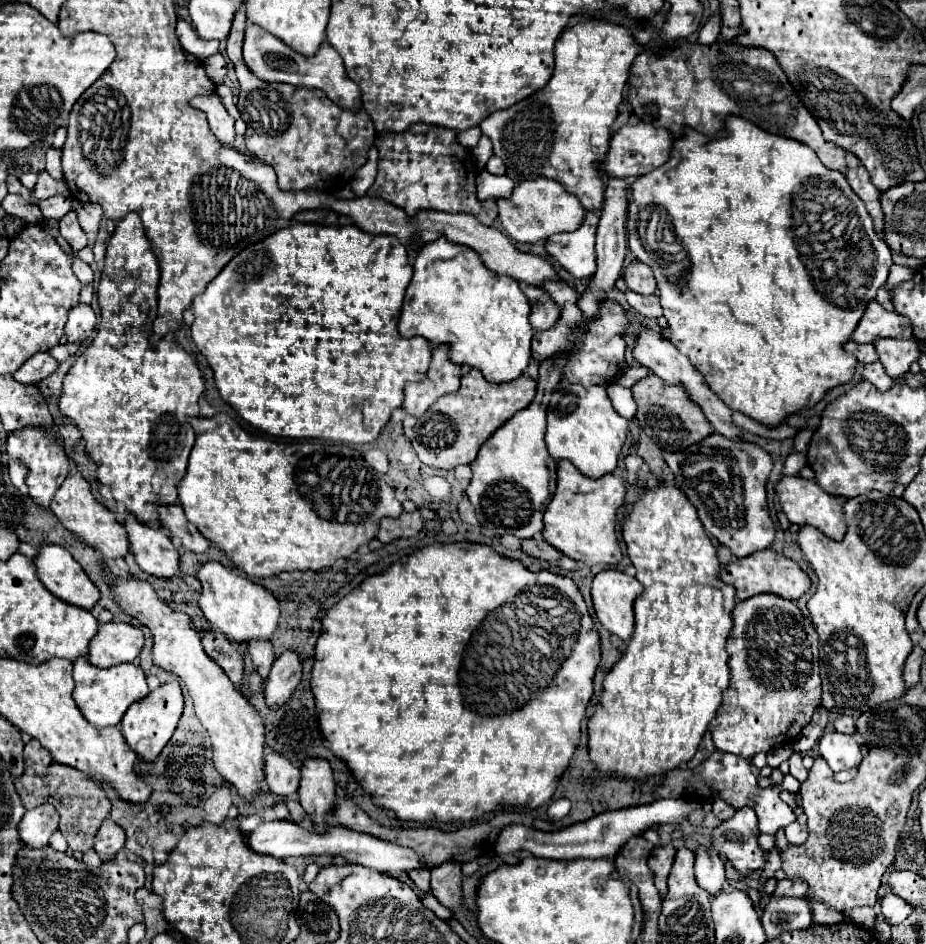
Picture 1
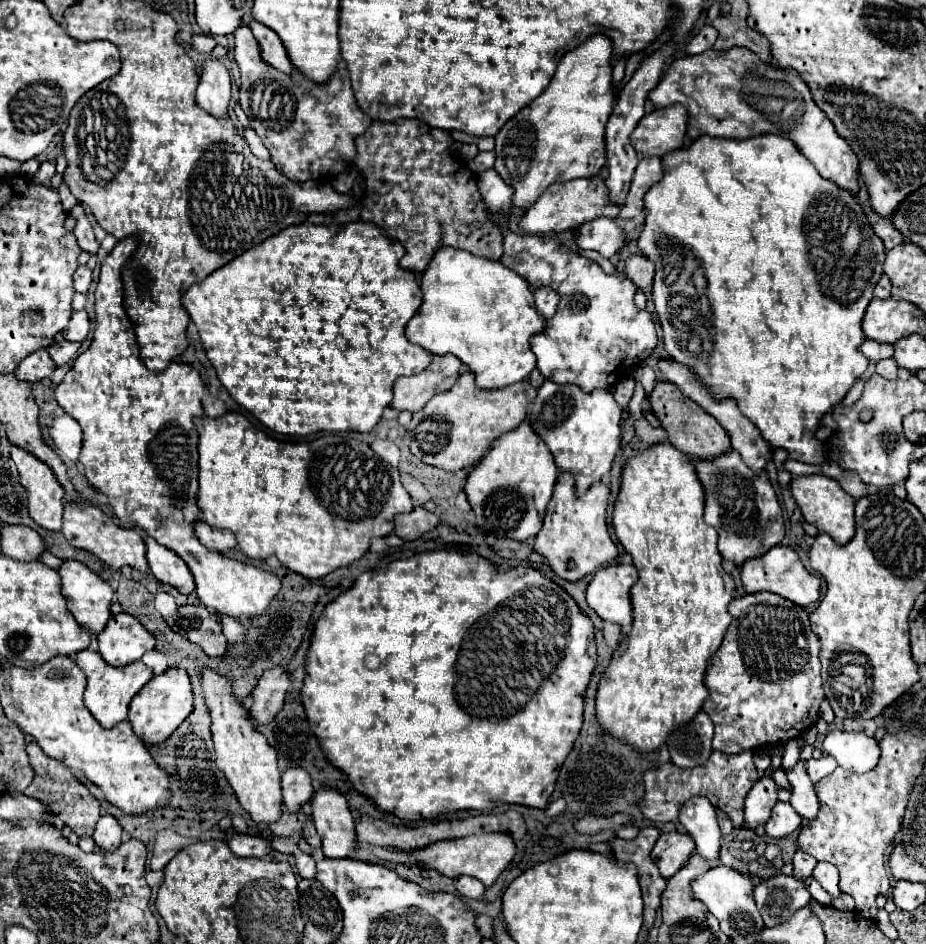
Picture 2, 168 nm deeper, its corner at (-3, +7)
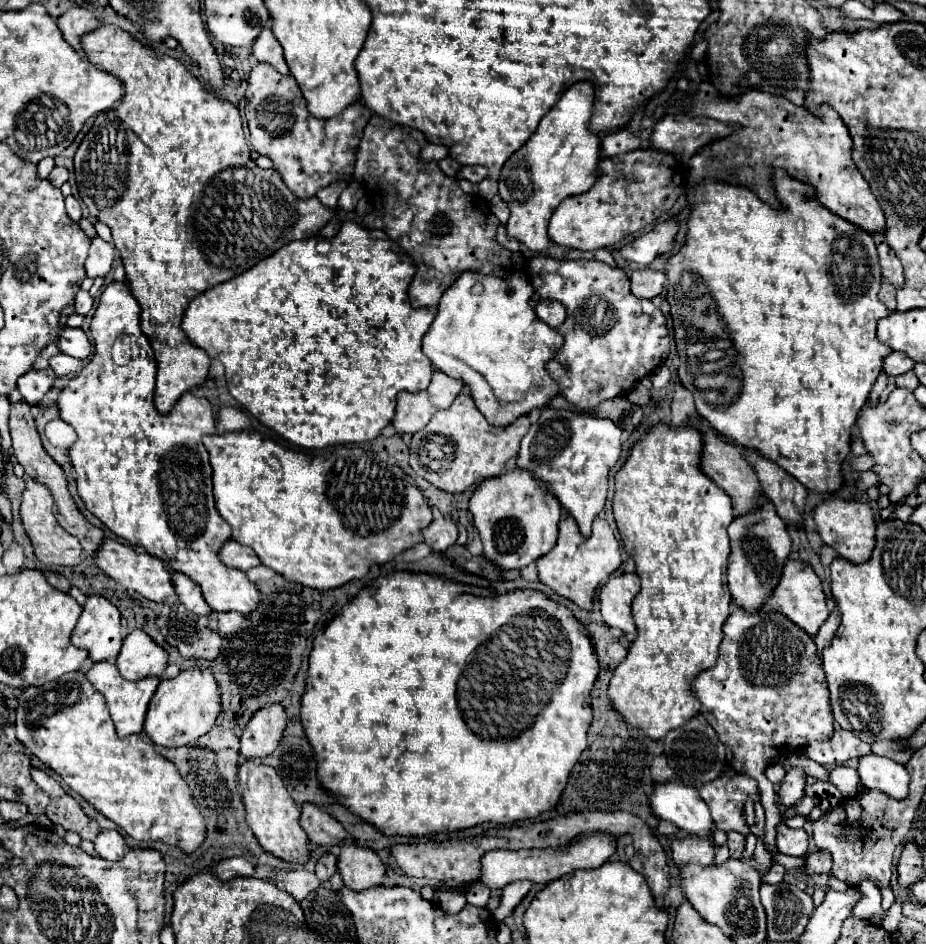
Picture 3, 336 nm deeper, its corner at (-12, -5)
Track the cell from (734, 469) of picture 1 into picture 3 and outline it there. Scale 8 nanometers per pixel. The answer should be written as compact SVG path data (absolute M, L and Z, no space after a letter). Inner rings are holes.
M764 496L756 512L748 512L748 516L734 518L734 522L728 526L728 534L732 548L728 556L728 588L732 592L734 602L740 608L748 612L756 612L764 604L768 594L776 588L782 576L782 566L792 546L788 528L772 508L772 502Z

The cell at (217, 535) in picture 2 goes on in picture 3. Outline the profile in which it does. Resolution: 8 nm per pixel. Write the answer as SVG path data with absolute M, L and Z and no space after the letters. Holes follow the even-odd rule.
M234 540L224 542L224 546L218 552L218 558L220 558L222 564L226 564L230 568L236 568L236 570L242 570L242 572L246 572L248 568L254 568L254 566L260 564L260 560L258 560L258 556L254 554L252 548L242 546Z

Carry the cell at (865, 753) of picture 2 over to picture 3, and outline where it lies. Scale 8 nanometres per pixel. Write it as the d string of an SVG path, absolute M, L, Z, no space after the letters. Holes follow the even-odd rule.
M870 752L858 758L856 770L864 788L878 788L888 792L892 798L904 798L908 794L910 776L902 764L890 758L882 758Z

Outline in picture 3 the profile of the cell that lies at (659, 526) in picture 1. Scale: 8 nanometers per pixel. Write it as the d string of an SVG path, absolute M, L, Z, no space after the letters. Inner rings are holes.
M656 424L648 436L644 436L640 442L634 444L626 464L618 470L616 474L616 494L614 494L614 518L618 524L618 532L620 538L624 542L624 550L634 558L636 562L636 574L640 576L642 582L642 590L640 594L634 598L632 602L632 614L634 614L634 622L638 628L638 638L634 640L634 644L628 650L628 656L618 664L618 668L614 670L614 676L610 680L608 686L608 698L612 702L612 708L616 708L616 712L620 712L620 716L624 718L624 722L630 728L636 728L640 732L644 732L650 740L664 740L664 736L674 730L684 726L692 716L700 714L700 700L694 696L692 692L692 682L696 680L696 676L708 668L712 668L718 660L718 646L722 642L722 624L726 622L730 610L730 600L732 594L728 592L726 586L726 560L730 554L730 544L728 544L728 532L726 528L730 526L730 522L734 520L734 512L732 512L732 502L730 496L718 488L702 470L700 470L700 448L702 448L702 436L694 426L688 424L680 424L680 426L672 426L672 424Z

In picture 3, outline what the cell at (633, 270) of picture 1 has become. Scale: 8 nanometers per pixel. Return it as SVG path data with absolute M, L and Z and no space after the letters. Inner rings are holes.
M640 268L640 270L634 270L634 274L630 276L630 282L632 282L634 296L650 300L650 298L662 294L666 274L658 272L658 270L650 270L650 268Z

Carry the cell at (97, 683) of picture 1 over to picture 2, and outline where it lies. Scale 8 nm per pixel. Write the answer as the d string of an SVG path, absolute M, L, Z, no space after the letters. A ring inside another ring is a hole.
M81 650L77 654L77 666L85 672L87 676L87 690L85 690L85 706L89 708L89 712L95 716L95 720L103 726L103 728L113 728L115 724L127 720L127 712L129 712L129 702L131 698L153 678L153 672L139 660L139 662L131 662L123 668L113 668L109 666L99 652L95 650Z

